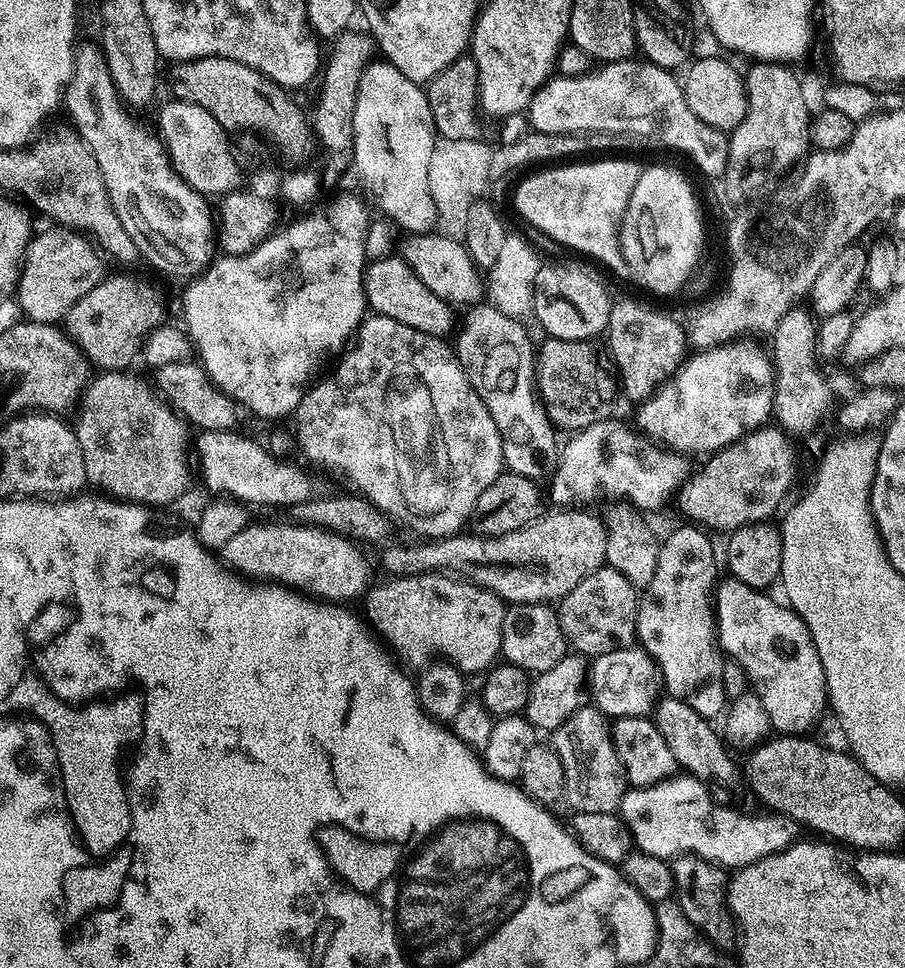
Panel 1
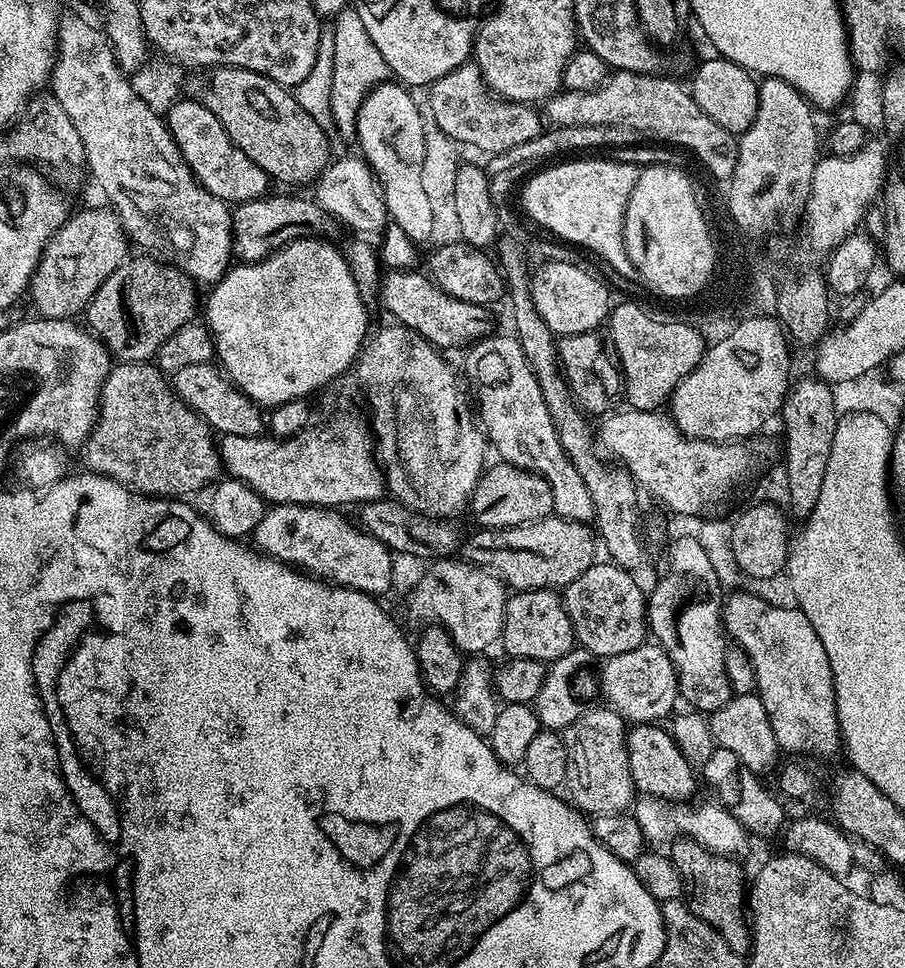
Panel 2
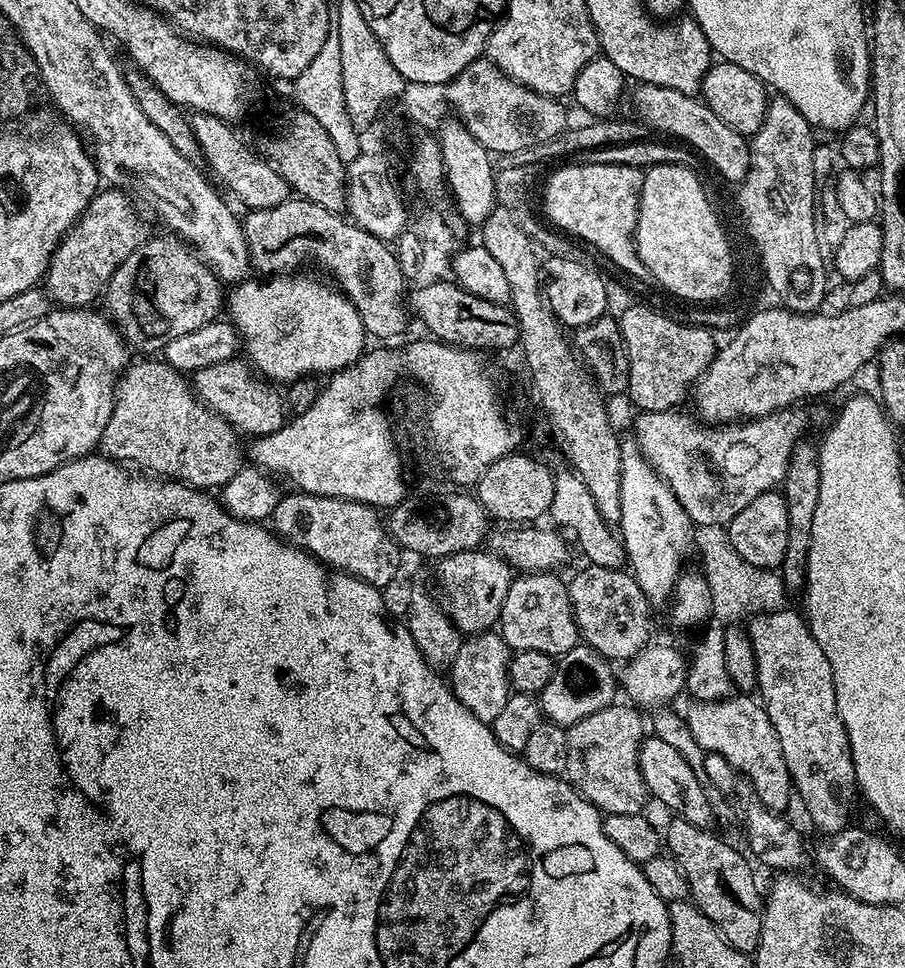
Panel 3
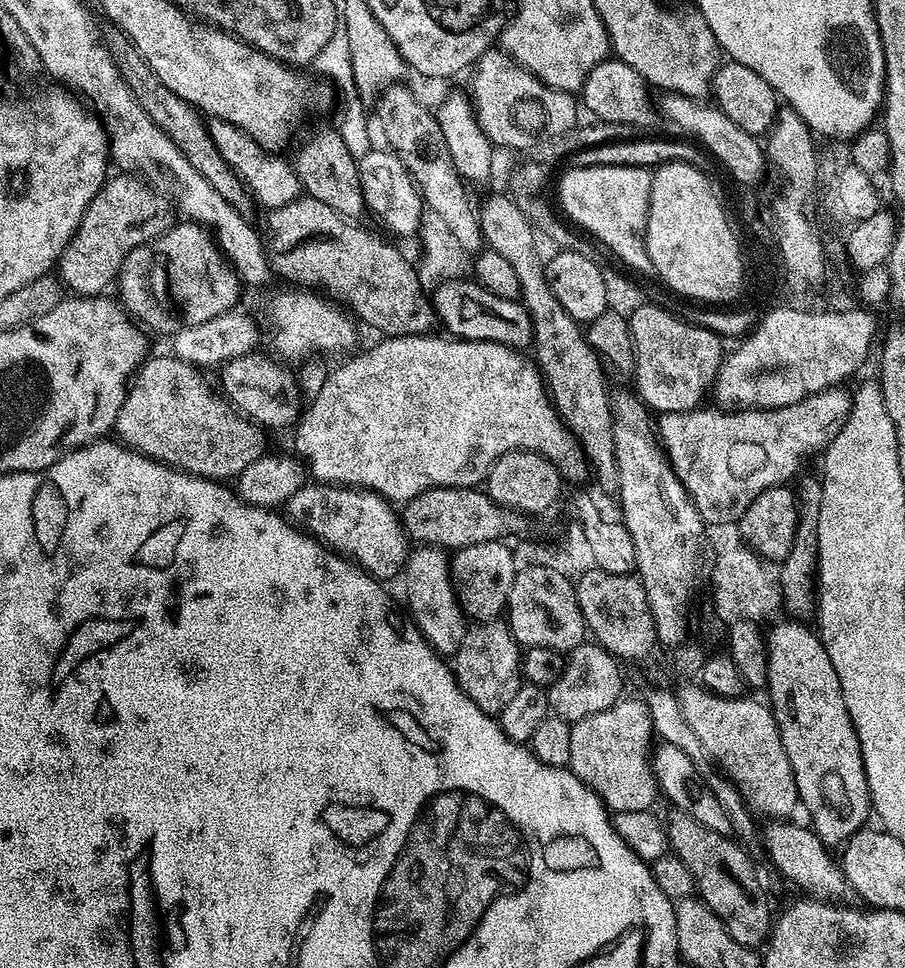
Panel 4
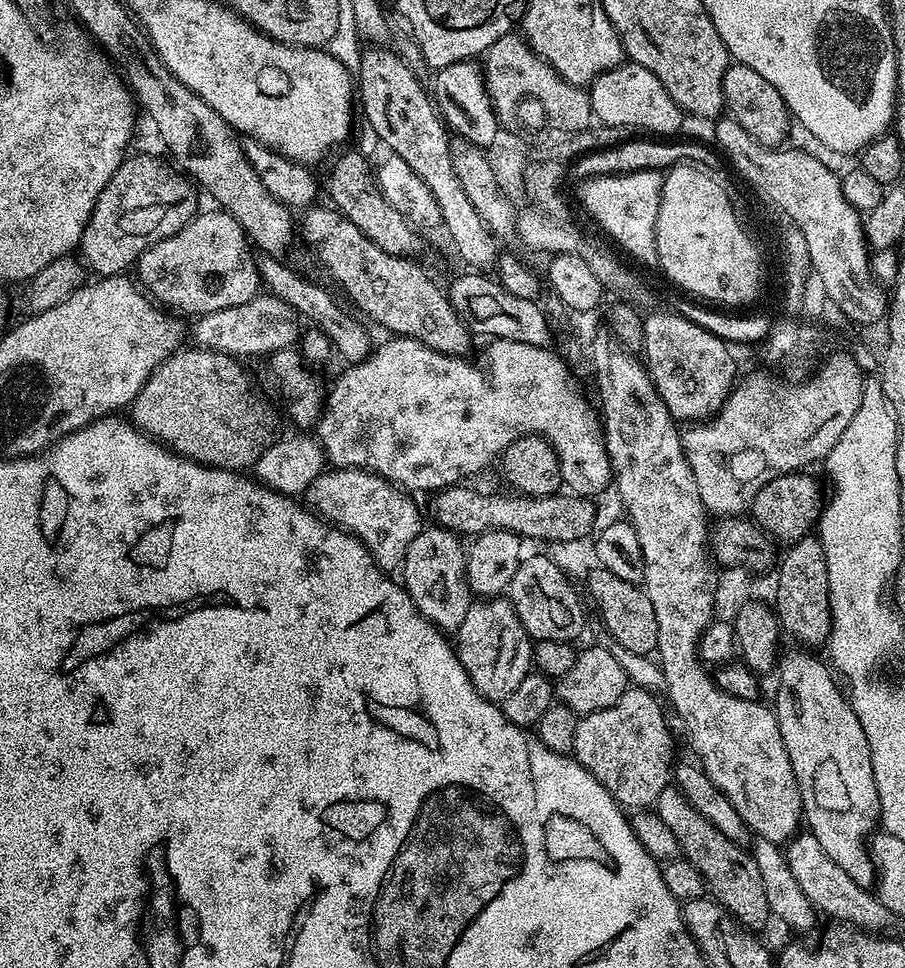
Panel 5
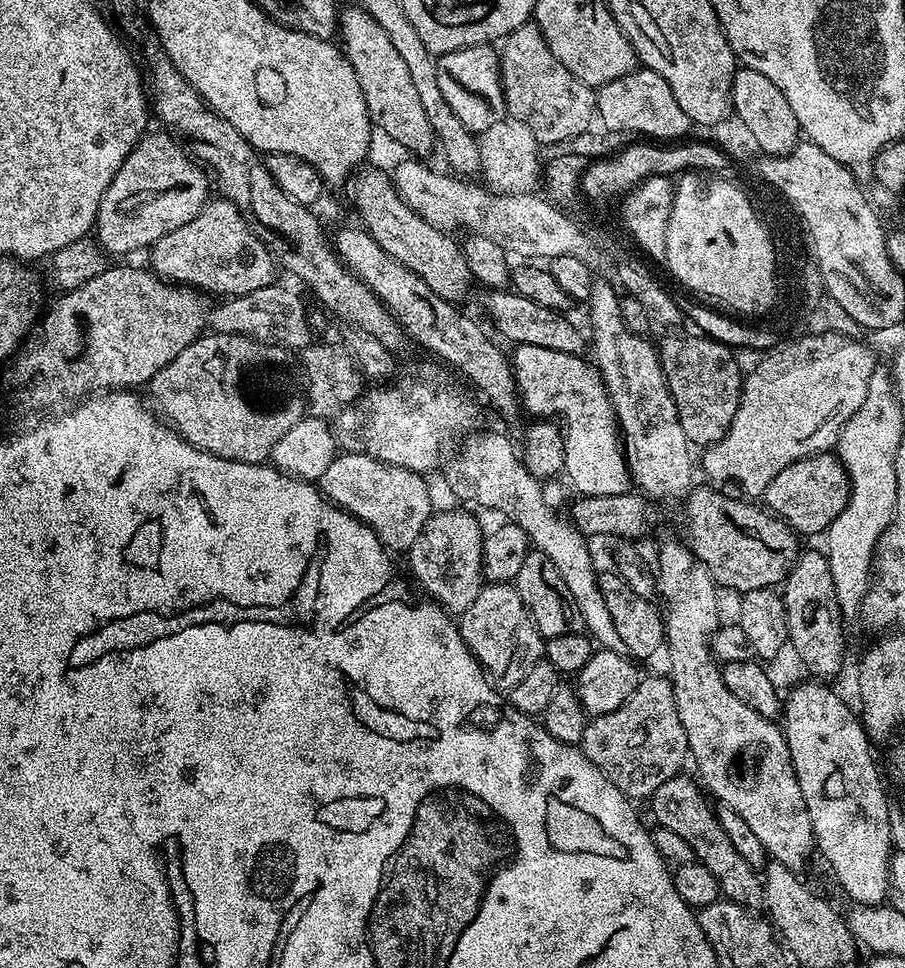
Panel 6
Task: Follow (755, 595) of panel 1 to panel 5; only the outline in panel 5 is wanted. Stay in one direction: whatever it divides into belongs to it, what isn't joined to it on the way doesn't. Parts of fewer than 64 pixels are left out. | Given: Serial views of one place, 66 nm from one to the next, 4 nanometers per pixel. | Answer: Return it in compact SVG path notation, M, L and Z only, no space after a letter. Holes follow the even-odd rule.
M796 651L800 652L792 652L785 660L783 657L779 661L780 685L776 688L774 711L786 754L790 754L794 778L800 787L800 797L804 803L802 820L826 854L846 870L858 886L871 889L877 883L878 868L870 855L868 843L880 824L880 803L878 786L874 786L870 746L866 742L862 722L858 722L858 714L854 714L851 700L836 685L837 677L833 669L825 661L824 665L811 651Z

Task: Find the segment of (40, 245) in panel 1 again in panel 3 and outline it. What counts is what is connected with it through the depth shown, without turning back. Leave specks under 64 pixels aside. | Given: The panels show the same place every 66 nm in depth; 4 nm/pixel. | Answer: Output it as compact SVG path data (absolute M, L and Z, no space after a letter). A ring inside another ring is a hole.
M120 190L104 191L97 191L71 230L61 238L42 281L47 295L65 308L89 307L93 303L91 300L95 296L97 299L108 287L114 270L118 270L146 239L144 224L136 213L137 205L124 192L125 197L118 192Z

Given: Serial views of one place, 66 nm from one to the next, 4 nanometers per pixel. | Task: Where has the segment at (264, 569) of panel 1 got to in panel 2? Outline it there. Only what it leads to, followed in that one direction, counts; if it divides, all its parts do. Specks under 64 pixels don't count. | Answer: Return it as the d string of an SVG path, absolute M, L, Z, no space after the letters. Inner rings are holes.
M273 504L264 513L258 526L252 531L251 539L255 547L266 556L273 556L297 570L303 570L338 588L353 588L368 596L383 597L383 592L392 588L393 553L378 538L366 534L359 523L347 520L343 511L330 508L317 508L314 504Z

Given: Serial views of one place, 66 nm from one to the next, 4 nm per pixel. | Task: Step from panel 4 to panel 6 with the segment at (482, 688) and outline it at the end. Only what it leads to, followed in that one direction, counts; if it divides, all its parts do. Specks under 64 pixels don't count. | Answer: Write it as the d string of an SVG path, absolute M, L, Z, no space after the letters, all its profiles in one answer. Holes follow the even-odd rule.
M488 582L470 602L466 611L459 613L460 637L471 650L472 657L500 690L511 690L530 674L530 670L542 659L545 637L541 636L532 615L524 609L518 590L508 582Z

